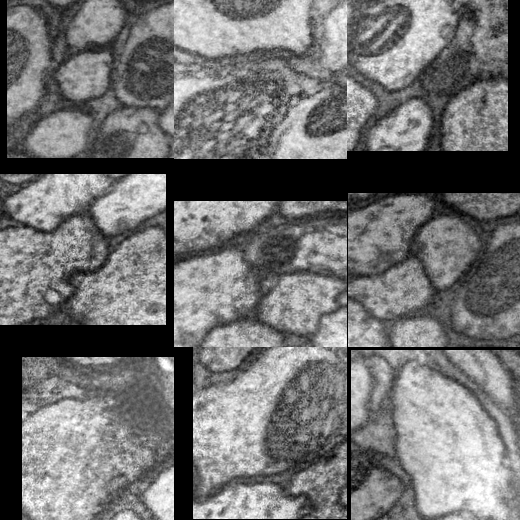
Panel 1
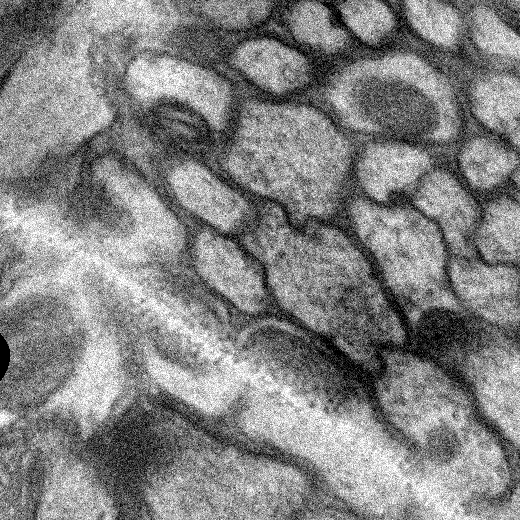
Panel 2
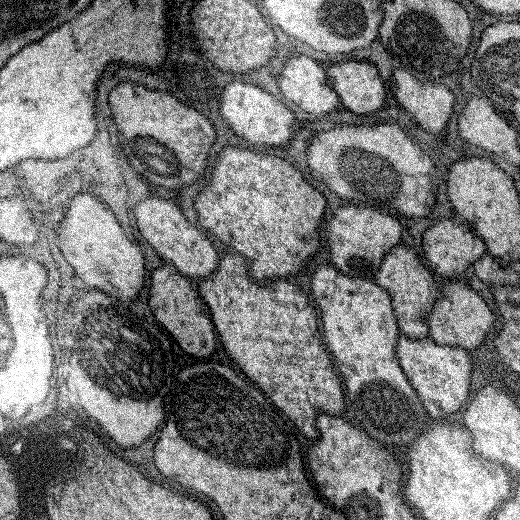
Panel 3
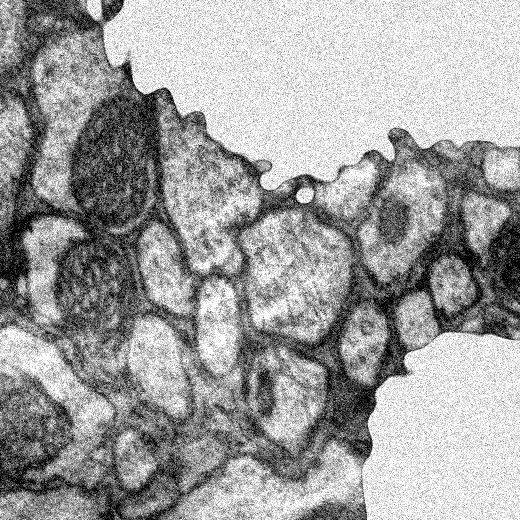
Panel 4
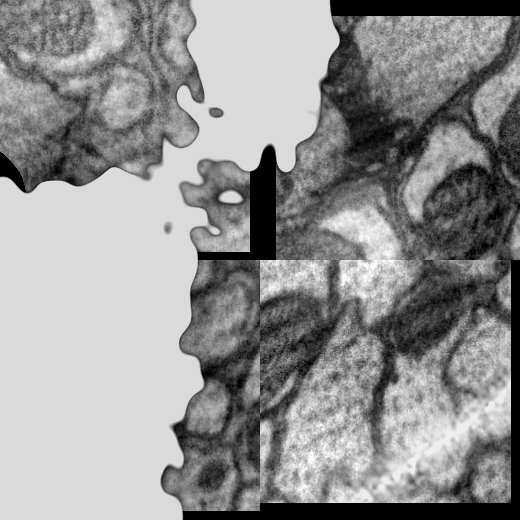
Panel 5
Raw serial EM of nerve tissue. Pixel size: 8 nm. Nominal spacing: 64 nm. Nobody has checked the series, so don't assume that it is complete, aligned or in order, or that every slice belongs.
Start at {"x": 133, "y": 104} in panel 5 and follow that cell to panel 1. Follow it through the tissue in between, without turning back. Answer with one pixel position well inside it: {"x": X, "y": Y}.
{"x": 342, "y": 43}

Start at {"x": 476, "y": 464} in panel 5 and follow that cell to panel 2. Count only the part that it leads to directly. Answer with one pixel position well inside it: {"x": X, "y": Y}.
{"x": 486, "y": 161}

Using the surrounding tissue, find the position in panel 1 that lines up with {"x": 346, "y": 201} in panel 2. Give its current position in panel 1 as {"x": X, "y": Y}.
{"x": 431, "y": 199}

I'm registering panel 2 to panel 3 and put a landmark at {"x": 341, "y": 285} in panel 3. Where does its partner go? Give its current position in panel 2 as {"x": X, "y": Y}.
{"x": 386, "y": 221}

